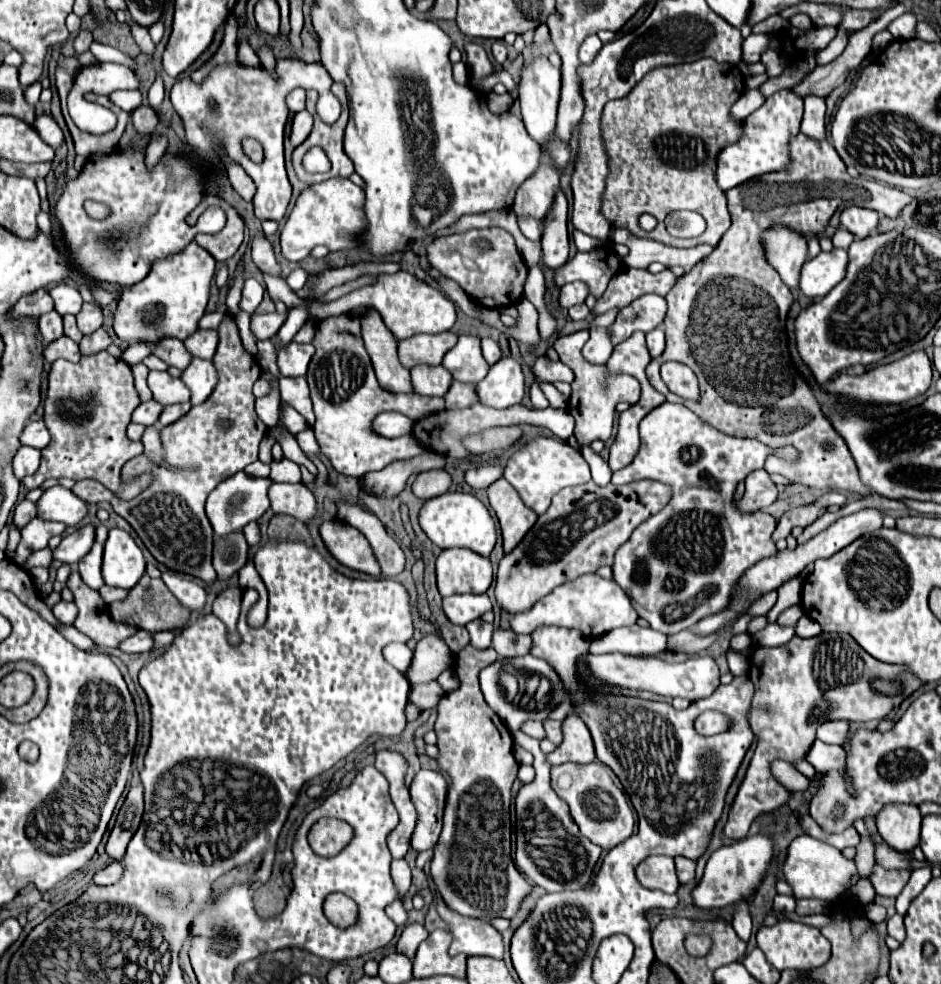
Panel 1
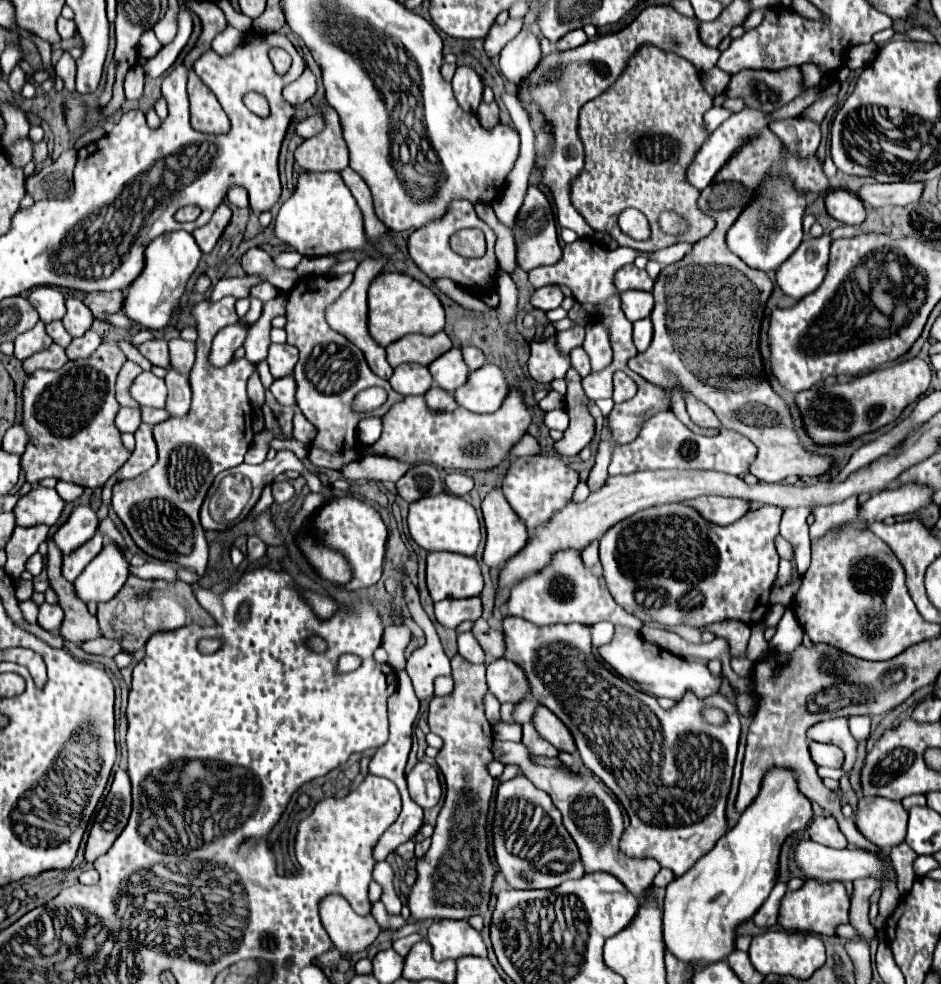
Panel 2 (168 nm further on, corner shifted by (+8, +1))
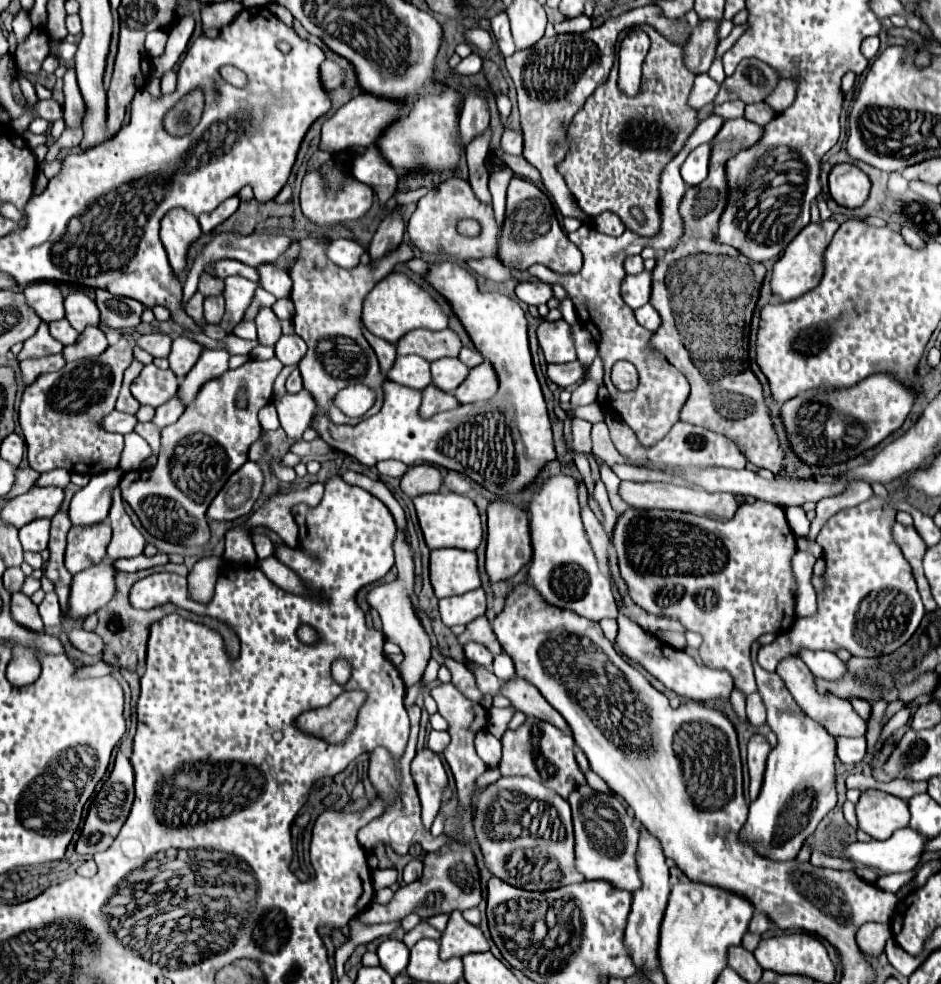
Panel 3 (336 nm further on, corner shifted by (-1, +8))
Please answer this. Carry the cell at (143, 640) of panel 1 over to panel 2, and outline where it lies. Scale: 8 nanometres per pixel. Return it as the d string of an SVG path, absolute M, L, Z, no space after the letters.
M105 636L89 640L89 642L81 644L81 648L89 654L101 654L101 656L111 656L111 658L121 652L119 640L111 640L111 638L105 638Z

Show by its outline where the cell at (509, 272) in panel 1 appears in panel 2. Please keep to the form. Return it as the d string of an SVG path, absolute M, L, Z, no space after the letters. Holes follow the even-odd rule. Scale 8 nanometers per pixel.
M455 200L449 208L449 212L433 222L433 224L427 224L425 228L419 228L415 232L411 232L409 236L409 242L407 242L407 248L409 248L409 256L413 258L413 262L419 266L421 272L425 272L431 280L437 280L437 278L449 278L453 280L457 286L461 286L463 290L467 292L475 292L475 294L487 294L487 292L493 292L495 290L495 278L497 278L497 270L499 270L499 262L497 262L497 256L495 256L495 232L475 214L475 208L473 204L469 204L467 200ZM461 228L479 228L485 232L485 238L487 238L487 254L483 258L477 258L477 260L467 260L459 254L455 254L449 246L449 238L461 230Z

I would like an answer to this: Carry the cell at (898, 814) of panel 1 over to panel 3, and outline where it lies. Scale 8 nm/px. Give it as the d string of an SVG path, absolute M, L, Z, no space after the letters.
M864 791L856 803L858 827L872 839L888 839L896 829L908 827L906 801L884 791Z

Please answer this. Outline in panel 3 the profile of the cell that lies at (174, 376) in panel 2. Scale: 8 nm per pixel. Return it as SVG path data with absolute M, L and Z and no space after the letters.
M174 397L166 405L156 409L156 415L154 415L152 423L156 425L158 431L162 431L166 425L172 425L182 413L184 413L184 409L182 409L182 405L178 405L178 397Z

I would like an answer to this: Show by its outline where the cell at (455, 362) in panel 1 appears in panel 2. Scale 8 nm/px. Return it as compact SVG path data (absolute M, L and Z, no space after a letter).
M451 348L449 352L445 352L437 360L433 360L429 364L429 372L431 372L435 384L447 392L455 392L459 386L463 386L471 374L459 348Z

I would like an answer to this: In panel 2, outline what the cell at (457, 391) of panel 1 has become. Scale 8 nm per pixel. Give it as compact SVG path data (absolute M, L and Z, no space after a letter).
M431 386L429 392L425 394L425 400L427 400L427 406L437 412L451 412L457 408L453 394L449 394L447 390L443 390L439 386Z

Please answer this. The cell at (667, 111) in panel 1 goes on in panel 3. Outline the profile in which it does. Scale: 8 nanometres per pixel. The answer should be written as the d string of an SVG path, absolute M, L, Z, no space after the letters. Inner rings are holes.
M640 25L640 29L650 37L650 49L642 63L642 81L640 91L636 97L628 97L618 89L618 62L617 56L606 83L602 83L584 103L584 107L574 115L568 127L568 153L564 161L558 163L558 173L564 177L570 193L578 201L580 209L596 217L604 211L616 213L622 223L636 231L638 235L656 235L660 229L660 213L658 213L658 185L660 173L666 163L682 149L686 137L696 129L696 111L686 105L686 97L690 95L694 75L682 63L682 49L670 41L666 41L652 25ZM638 207L644 213L644 223L634 221L630 209Z

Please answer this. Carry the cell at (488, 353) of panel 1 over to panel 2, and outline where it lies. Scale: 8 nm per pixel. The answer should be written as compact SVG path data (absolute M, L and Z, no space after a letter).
M463 346L461 352L463 352L463 358L465 358L465 362L467 362L467 366L471 370L477 370L477 368L481 368L485 364L485 354L479 348L475 348L475 346Z

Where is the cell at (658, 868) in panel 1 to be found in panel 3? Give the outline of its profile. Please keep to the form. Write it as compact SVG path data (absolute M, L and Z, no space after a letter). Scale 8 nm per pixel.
M584 785L570 793L568 803L572 807L574 819L574 855L578 873L582 873L586 881L606 881L616 889L640 889L642 883L634 861L640 836L639 826L634 817L626 813L622 801L616 795L600 793Z

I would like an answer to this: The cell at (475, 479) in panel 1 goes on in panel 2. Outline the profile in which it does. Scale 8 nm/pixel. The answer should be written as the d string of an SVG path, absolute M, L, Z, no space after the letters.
M449 472L445 478L445 484L447 484L447 490L455 496L465 496L473 490L473 478L463 472Z

